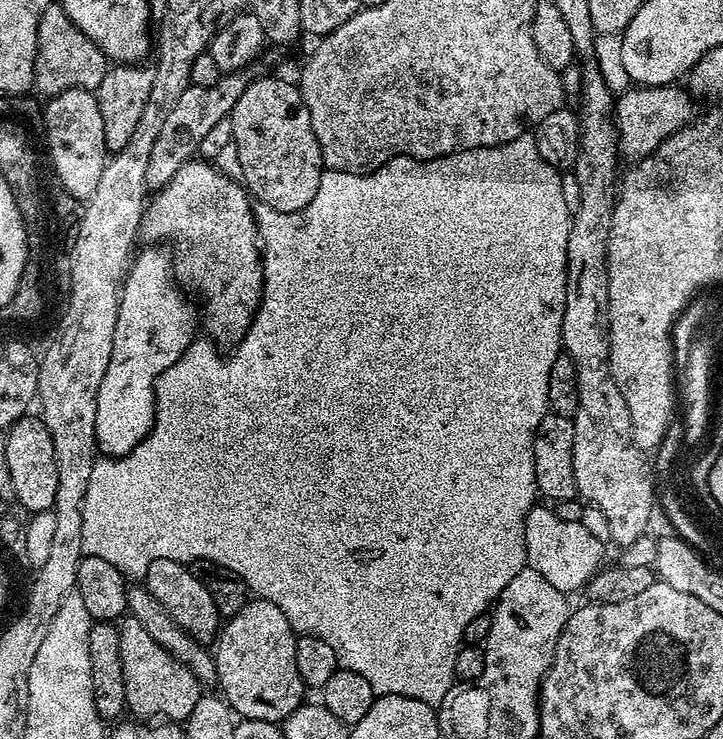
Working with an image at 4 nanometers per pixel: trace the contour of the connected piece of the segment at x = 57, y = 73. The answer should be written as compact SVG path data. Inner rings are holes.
M61 15L60 20L41 19L40 30L36 34L38 59L34 69L34 88L44 98L57 96L59 92L86 88L95 90L107 74L110 61L94 41L86 38L69 16Z

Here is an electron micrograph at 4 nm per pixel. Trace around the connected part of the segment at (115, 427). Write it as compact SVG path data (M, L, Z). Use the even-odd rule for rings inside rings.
M148 246L127 269L118 292L112 355L104 367L96 395L96 446L105 457L119 458L132 452L147 436L156 417L156 397L151 393L158 377L191 343L192 312L182 306L172 276L158 246Z

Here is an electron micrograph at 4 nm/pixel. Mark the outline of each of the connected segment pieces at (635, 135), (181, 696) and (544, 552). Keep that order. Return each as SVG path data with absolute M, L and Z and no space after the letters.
M632 86L615 97L614 135L618 141L619 155L623 159L625 156L626 159L632 160L628 162L636 162L645 156L652 155L663 140L693 123L693 97L683 87L681 88L680 86L658 88Z
M130 614L119 621L120 662L124 683L124 703L127 711L133 712L140 722L152 722L159 718L164 722L187 721L190 710L199 702L202 685L187 665L180 663L167 652Z
M533 506L524 520L527 563L560 592L573 594L579 588L581 591L587 585L588 579L600 571L605 563L605 541L594 538L594 534L590 534L590 530L586 530L579 519L563 520L550 509L540 507Z

